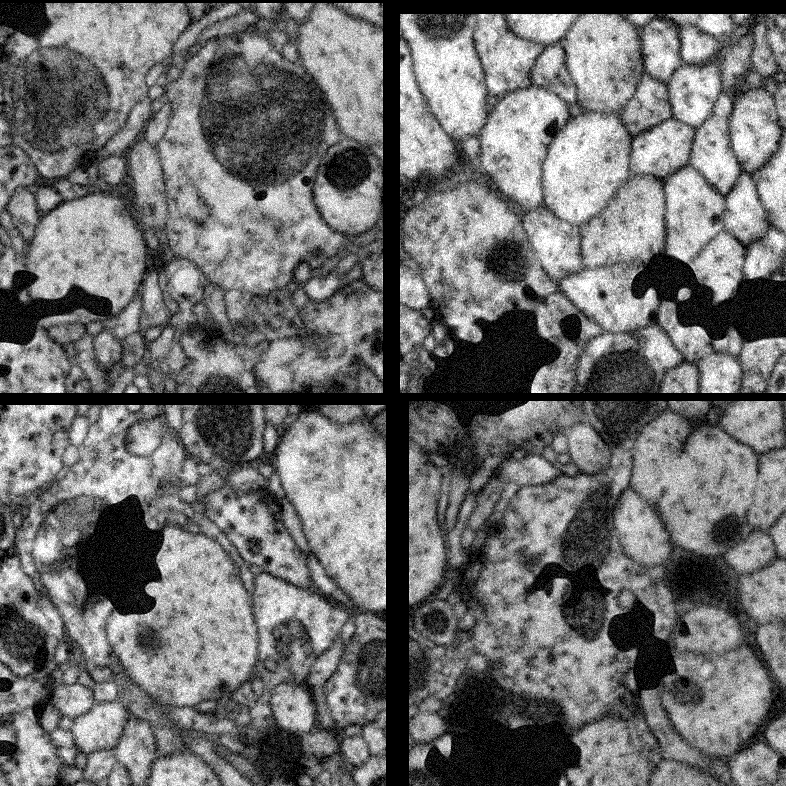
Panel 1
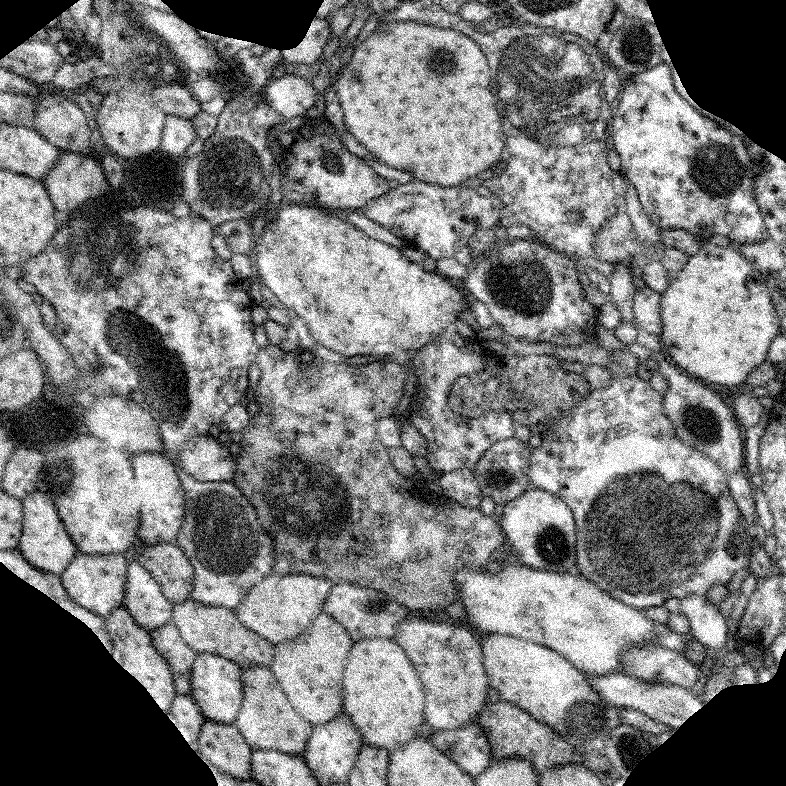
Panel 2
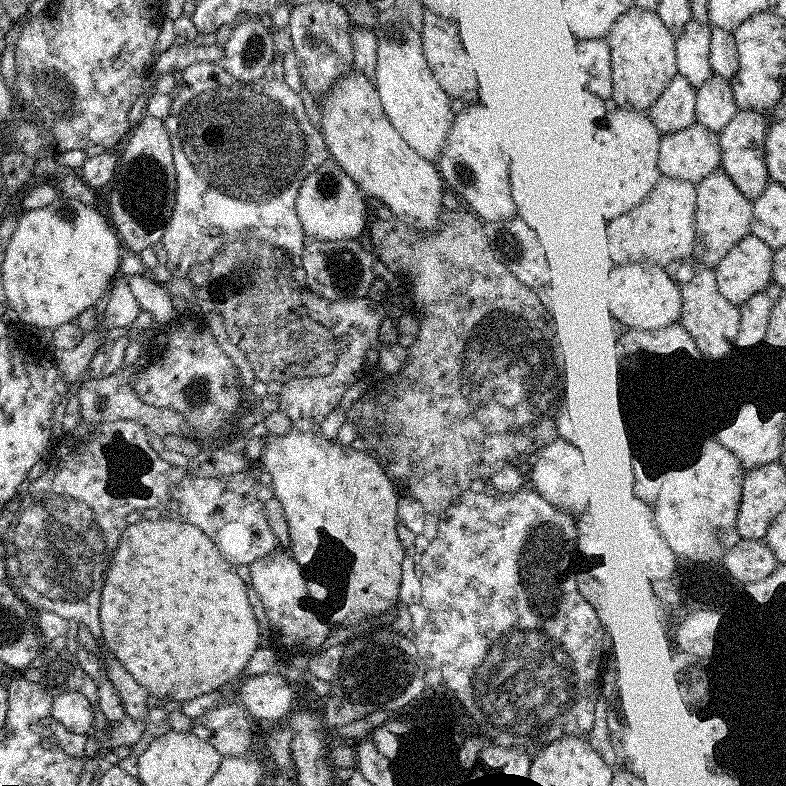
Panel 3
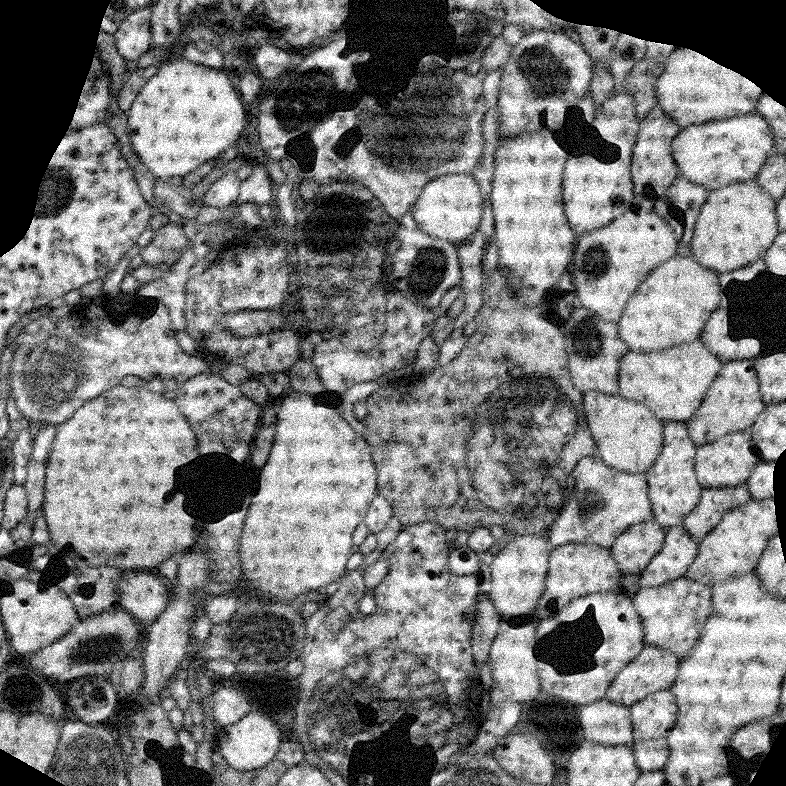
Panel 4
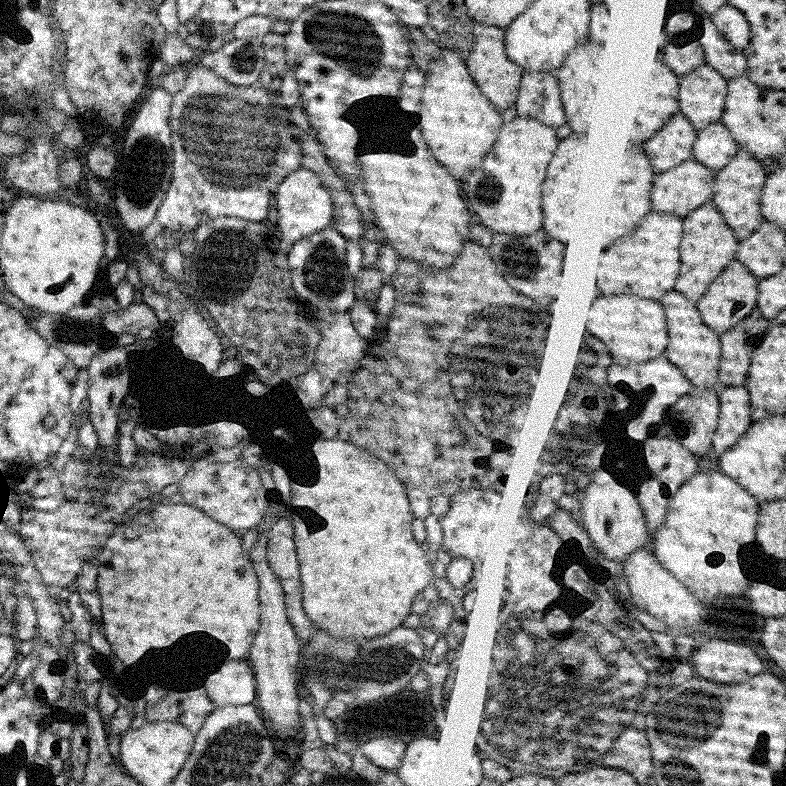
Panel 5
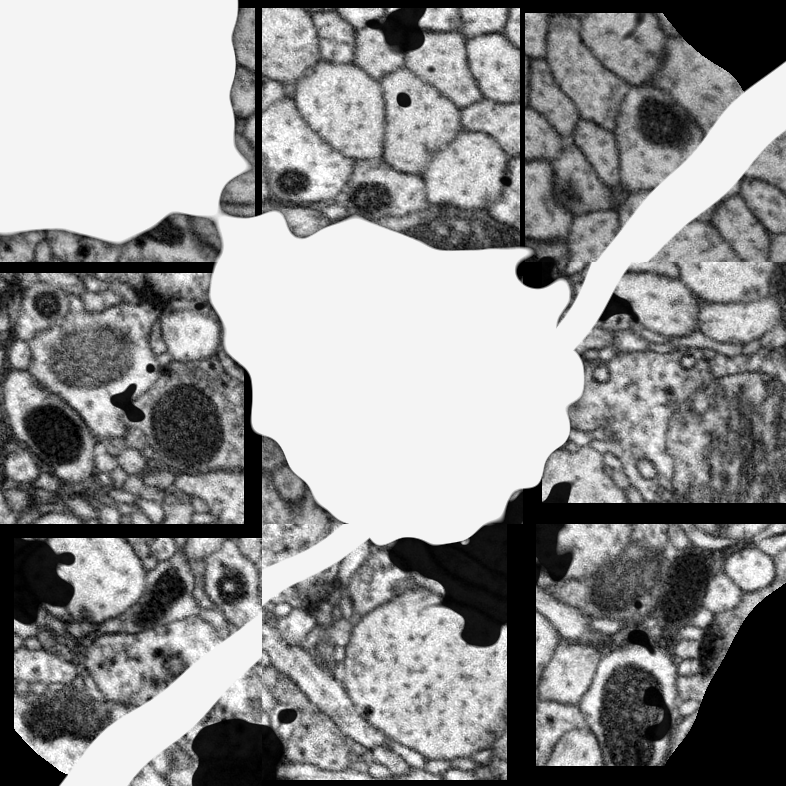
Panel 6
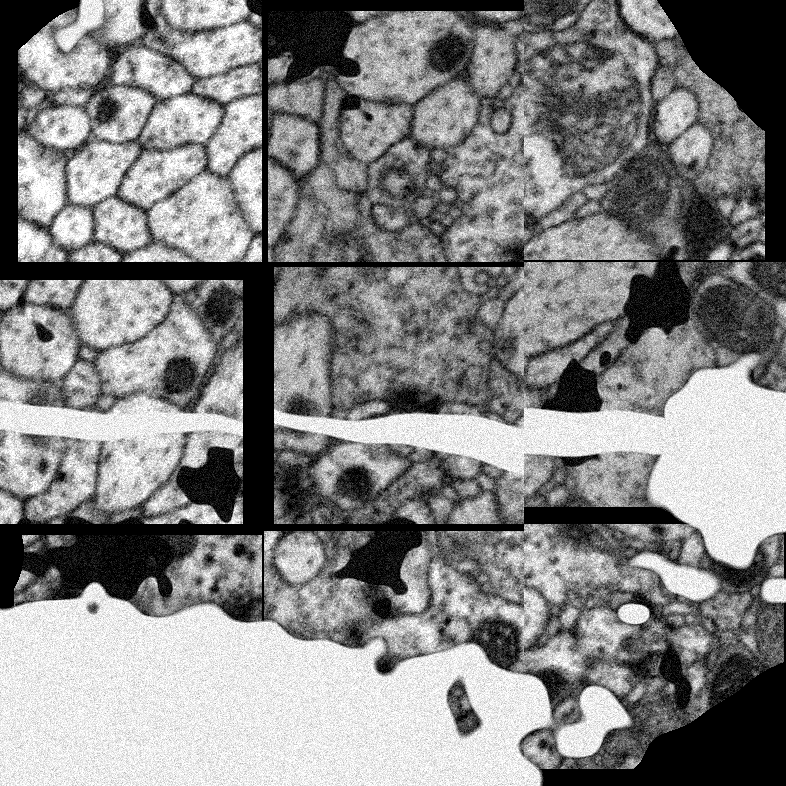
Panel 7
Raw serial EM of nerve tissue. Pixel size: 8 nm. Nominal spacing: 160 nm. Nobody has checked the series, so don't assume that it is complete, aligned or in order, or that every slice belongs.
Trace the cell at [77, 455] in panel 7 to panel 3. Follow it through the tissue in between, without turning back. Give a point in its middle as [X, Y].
[456, 69]

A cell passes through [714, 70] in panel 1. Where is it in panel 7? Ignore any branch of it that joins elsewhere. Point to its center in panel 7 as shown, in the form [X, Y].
[74, 225]

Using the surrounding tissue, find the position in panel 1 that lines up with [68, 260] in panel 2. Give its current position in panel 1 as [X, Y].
[588, 703]

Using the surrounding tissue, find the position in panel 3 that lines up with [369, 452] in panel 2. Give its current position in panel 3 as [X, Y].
[426, 365]

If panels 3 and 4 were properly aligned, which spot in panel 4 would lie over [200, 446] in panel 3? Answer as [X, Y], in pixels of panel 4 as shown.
[226, 352]

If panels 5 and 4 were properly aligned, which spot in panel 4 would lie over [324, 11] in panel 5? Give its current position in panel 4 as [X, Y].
[545, 48]

